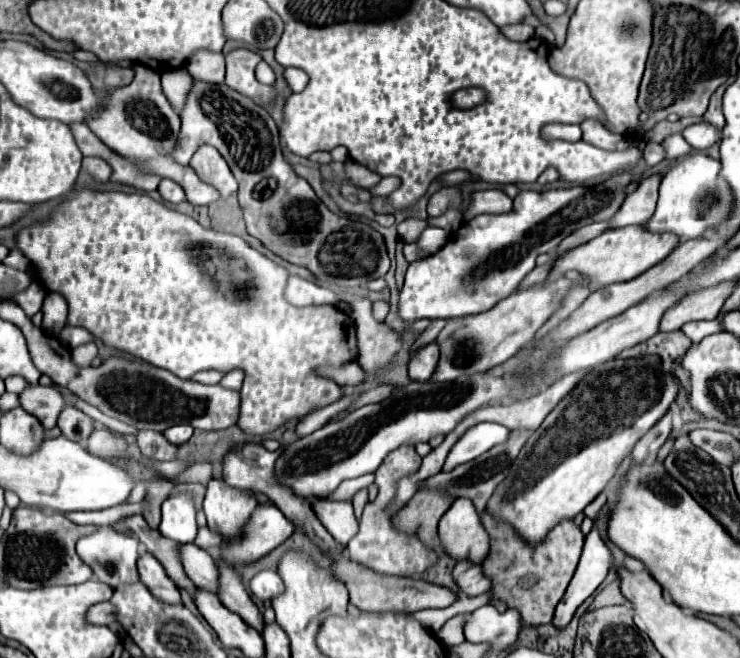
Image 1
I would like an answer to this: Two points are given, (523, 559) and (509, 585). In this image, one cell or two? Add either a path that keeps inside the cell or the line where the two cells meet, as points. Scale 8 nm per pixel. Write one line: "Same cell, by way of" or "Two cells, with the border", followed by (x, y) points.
Same cell, by way of (514, 571)

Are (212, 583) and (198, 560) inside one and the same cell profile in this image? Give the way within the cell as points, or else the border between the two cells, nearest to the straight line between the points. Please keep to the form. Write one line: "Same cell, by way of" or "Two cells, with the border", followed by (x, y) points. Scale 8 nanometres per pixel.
Same cell, by way of (205, 572)

